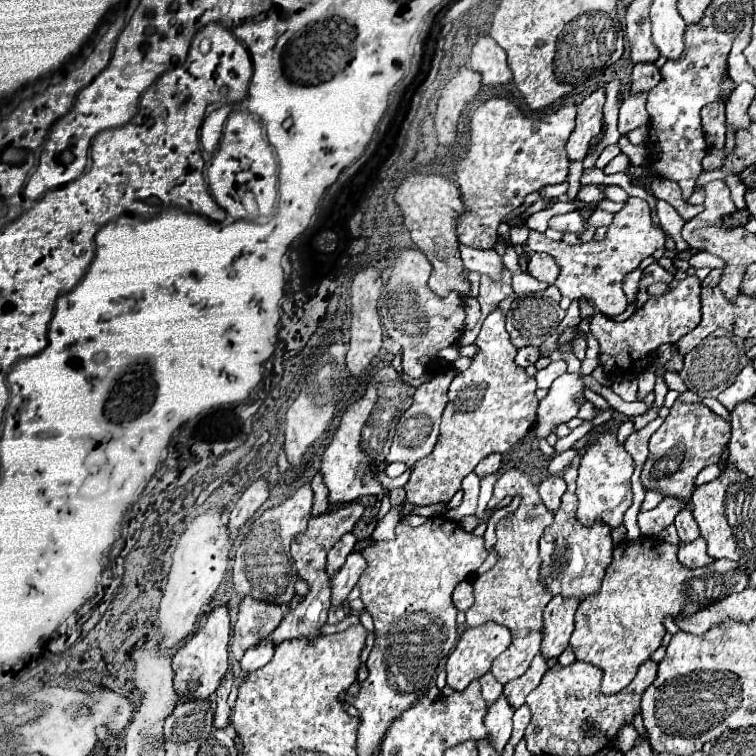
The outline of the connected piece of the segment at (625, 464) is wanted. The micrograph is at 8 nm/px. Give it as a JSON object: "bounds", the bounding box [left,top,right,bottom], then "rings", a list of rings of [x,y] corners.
{"bounds":[577,432,633,528],"rings":[[[603,432],[599,434],[581,456],[579,464],[579,478],[577,478],[577,518],[585,526],[591,526],[595,520],[607,522],[611,528],[623,524],[623,514],[631,506],[631,474],[633,474],[633,458],[625,452],[625,448],[617,442],[615,434]]]}

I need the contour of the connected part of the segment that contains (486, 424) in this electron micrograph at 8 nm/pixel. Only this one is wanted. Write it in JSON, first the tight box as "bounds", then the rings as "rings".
{"bounds":[405,308,539,506],"rings":[[[495,308],[483,322],[475,340],[477,354],[471,366],[459,374],[449,386],[449,402],[441,418],[441,436],[433,452],[419,460],[405,484],[407,502],[417,506],[449,502],[461,490],[461,480],[475,470],[475,466],[493,452],[507,452],[513,444],[523,440],[535,424],[539,400],[535,398],[535,378],[515,366],[517,348],[511,344],[505,327],[505,314]]]}

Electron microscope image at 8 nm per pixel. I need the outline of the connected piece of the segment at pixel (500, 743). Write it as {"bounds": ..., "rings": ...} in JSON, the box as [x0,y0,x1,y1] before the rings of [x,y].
{"bounds":[485,696,513,752],"rings":[[[501,696],[499,700],[495,700],[491,706],[489,706],[489,712],[485,716],[485,726],[489,730],[489,736],[491,736],[491,742],[495,744],[495,748],[501,752],[507,744],[507,740],[511,738],[511,716],[513,716],[513,708],[511,704],[507,702],[505,696]]]}

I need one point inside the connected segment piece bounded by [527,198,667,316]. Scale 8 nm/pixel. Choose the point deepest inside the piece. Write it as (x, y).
(595, 271)

